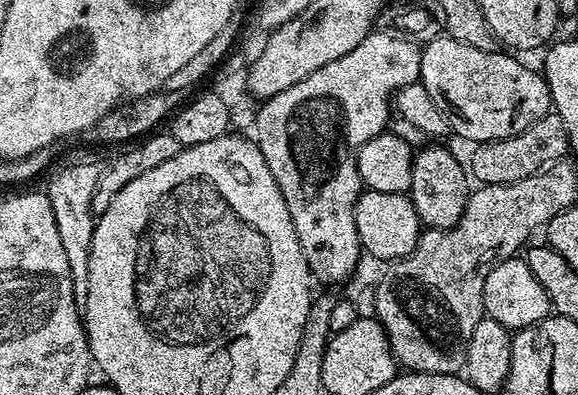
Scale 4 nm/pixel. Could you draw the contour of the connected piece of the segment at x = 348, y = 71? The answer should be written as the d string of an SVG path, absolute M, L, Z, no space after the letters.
M375 30L369 32L344 58L336 58L336 62L328 62L328 66L320 66L316 74L308 74L304 82L296 82L296 86L288 86L288 90L280 90L272 98L261 101L260 109L254 116L253 139L256 141L260 154L264 154L264 162L268 162L268 170L272 170L272 178L276 178L276 186L280 186L280 194L284 194L284 202L292 214L292 226L296 226L296 238L300 238L300 250L304 250L304 258L308 262L313 279L322 283L322 286L334 286L330 284L342 284L358 268L358 259L363 259L364 253L362 243L358 237L356 228L356 218L354 217L354 207L359 196L364 191L364 185L360 178L358 169L358 152L372 138L376 138L381 132L387 131L392 119L392 101L394 95L404 86L419 83L420 62L422 61L422 48L417 39L411 38L397 30Z

